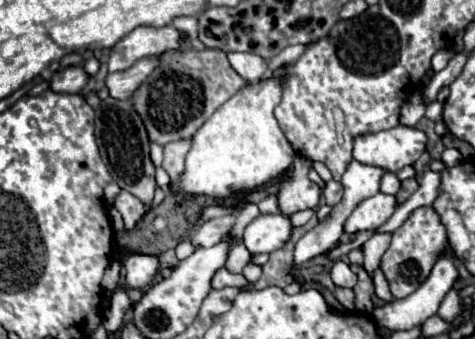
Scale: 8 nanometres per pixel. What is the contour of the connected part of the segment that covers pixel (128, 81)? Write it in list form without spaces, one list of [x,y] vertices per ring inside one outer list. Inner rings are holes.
[[[159,56],[143,58],[135,66],[131,66],[131,70],[109,74],[105,78],[105,86],[111,94],[111,98],[129,100],[133,96],[133,92],[137,90],[137,86],[143,82],[143,78],[147,78],[147,74],[151,74],[151,70],[155,68],[155,62],[159,62]]]

